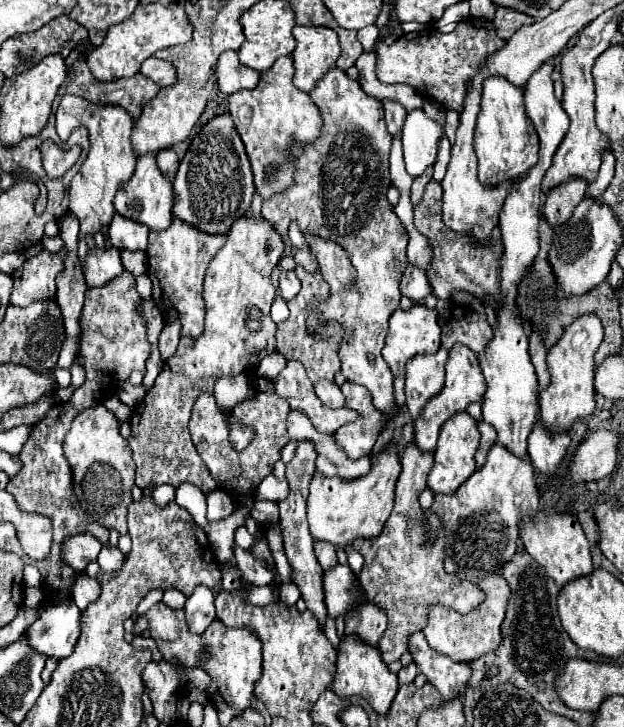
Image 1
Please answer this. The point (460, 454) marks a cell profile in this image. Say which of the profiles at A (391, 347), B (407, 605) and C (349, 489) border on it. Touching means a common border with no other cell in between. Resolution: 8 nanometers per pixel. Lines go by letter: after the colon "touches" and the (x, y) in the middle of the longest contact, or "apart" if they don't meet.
A: apart
B: touches (430, 469)
C: apart

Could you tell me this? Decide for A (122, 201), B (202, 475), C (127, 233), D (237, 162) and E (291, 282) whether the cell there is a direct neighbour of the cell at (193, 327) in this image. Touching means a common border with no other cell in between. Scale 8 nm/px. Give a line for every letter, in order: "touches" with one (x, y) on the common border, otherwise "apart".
A: touches (163, 229)
B: touches (202, 293)
C: touches (147, 240)
D: touches (198, 228)
E: apart

